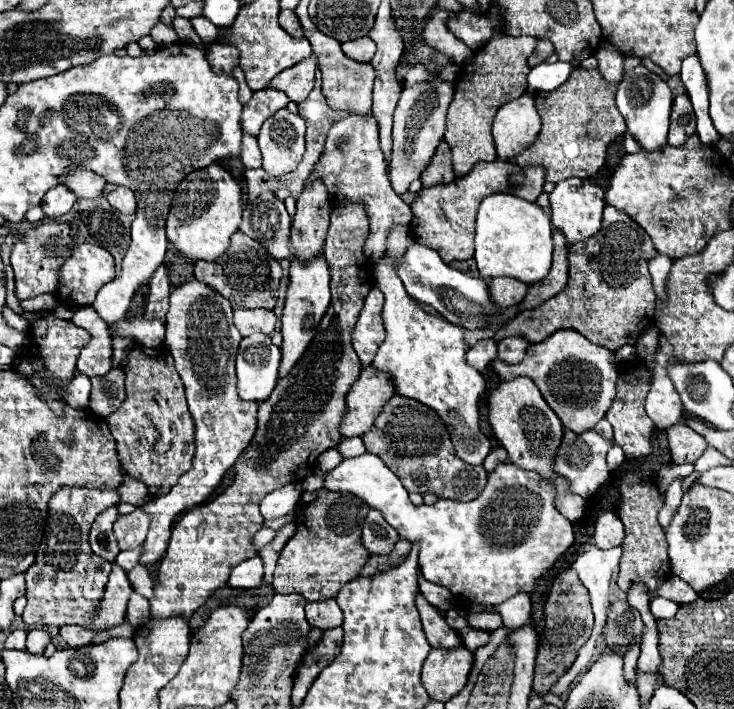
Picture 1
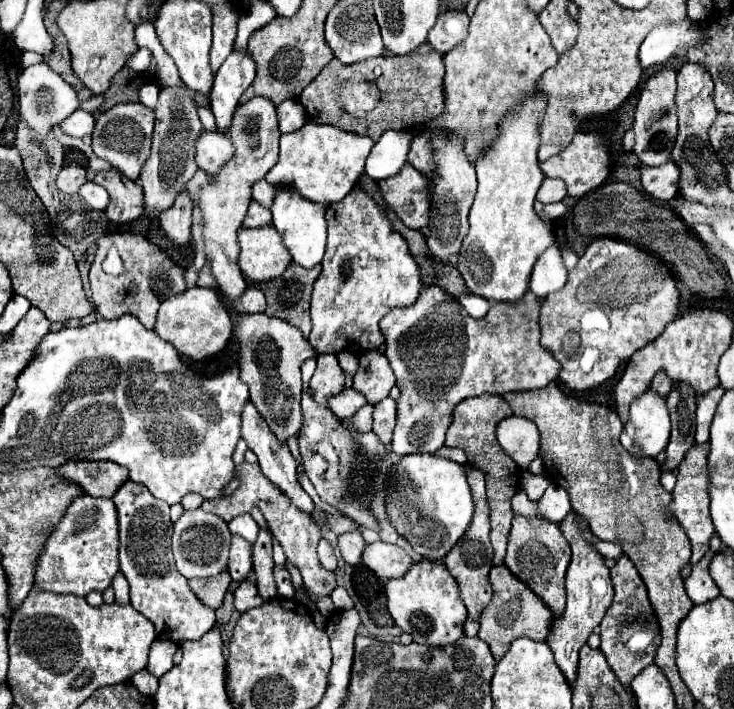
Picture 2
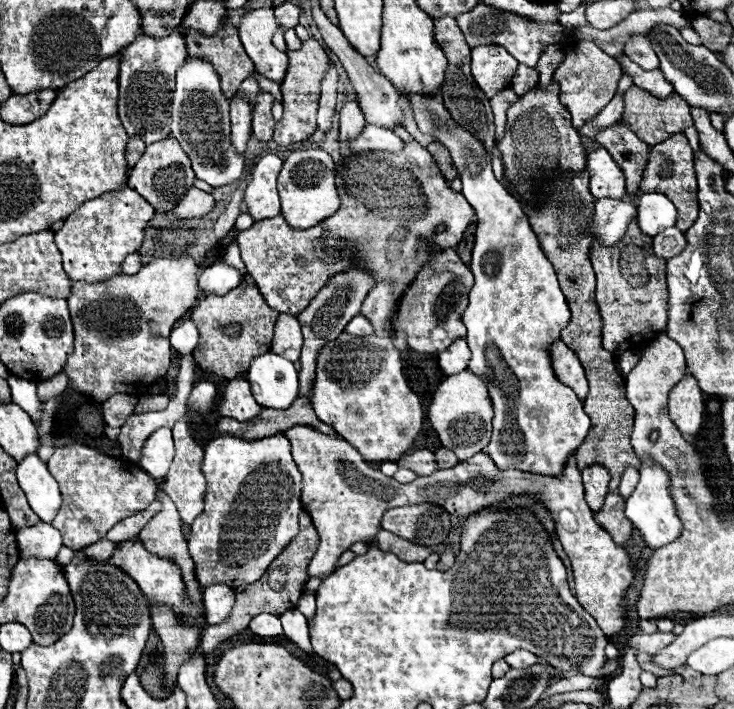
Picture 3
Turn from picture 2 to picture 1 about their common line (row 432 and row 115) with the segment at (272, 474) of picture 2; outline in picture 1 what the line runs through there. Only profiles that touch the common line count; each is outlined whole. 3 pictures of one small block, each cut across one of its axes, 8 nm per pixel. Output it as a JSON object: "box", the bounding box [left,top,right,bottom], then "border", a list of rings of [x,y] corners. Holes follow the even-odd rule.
{"box":[242,90,288,136],"border":[[[258,90],[254,92],[252,100],[244,104],[242,110],[242,130],[246,134],[256,136],[260,130],[260,124],[268,120],[268,116],[276,114],[280,108],[286,108],[288,96],[278,90]]]}

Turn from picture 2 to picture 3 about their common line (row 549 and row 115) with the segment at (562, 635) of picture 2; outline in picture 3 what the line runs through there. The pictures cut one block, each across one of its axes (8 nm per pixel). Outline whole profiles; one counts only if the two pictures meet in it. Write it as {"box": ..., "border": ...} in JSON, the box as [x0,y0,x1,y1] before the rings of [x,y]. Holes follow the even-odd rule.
{"box":[554,40,622,128],"border":[[[566,40],[562,42],[564,48],[564,60],[556,68],[554,78],[560,86],[560,102],[568,108],[572,114],[572,124],[574,128],[580,128],[584,122],[592,120],[616,94],[618,80],[622,76],[620,64],[602,52],[592,40]]]}

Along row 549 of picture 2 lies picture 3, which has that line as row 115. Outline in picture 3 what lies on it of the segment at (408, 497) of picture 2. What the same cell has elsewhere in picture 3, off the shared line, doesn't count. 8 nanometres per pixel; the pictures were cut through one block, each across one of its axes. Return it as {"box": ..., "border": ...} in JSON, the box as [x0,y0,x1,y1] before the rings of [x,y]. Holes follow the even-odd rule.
{"box":[404,94,590,476],"border":[[[406,94],[404,96],[414,112],[414,120],[420,132],[434,136],[440,144],[444,144],[452,158],[454,166],[460,172],[464,190],[462,194],[476,210],[476,242],[472,250],[470,270],[474,272],[474,286],[470,290],[470,304],[462,316],[468,336],[466,342],[472,350],[472,358],[468,370],[484,376],[492,404],[494,404],[494,420],[492,420],[492,440],[486,446],[486,454],[494,460],[494,464],[502,470],[522,470],[532,474],[548,474],[562,476],[566,460],[574,454],[574,450],[586,440],[590,430],[590,418],[582,408],[578,396],[558,382],[554,376],[548,346],[552,340],[560,338],[560,330],[570,322],[570,310],[566,298],[558,286],[552,264],[540,250],[538,238],[530,228],[528,216],[522,210],[522,204],[496,180],[492,172],[490,152],[484,148],[484,142],[474,138],[468,130],[464,130],[446,110],[442,96],[426,96],[426,94]]]}

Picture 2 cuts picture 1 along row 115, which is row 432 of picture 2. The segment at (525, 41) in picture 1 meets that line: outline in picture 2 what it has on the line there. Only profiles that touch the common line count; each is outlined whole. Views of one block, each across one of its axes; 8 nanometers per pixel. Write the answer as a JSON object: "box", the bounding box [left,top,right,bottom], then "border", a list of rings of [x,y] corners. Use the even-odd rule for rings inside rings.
{"box":[446,394,522,566],"border":[[[486,394],[486,396],[466,398],[454,408],[454,420],[446,434],[446,446],[462,448],[468,456],[468,464],[482,470],[486,476],[486,494],[488,494],[490,526],[492,526],[490,540],[494,546],[492,564],[494,566],[504,564],[506,542],[510,536],[510,524],[512,524],[512,516],[514,516],[512,508],[510,508],[510,500],[518,492],[518,480],[522,476],[522,470],[518,468],[518,464],[498,446],[498,440],[496,440],[496,426],[500,420],[504,420],[508,416],[512,416],[512,408],[508,406],[508,402],[502,396]]]}

